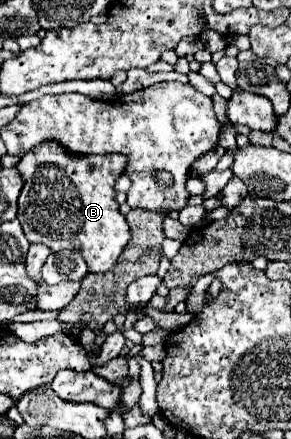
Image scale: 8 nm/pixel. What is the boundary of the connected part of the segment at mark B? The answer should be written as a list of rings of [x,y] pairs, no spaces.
[[[42,143],[34,147],[28,155],[18,163],[18,171],[24,177],[24,187],[18,199],[18,219],[22,223],[22,231],[30,243],[44,243],[54,253],[62,249],[76,249],[88,263],[90,273],[104,273],[112,269],[130,241],[130,229],[124,215],[118,211],[118,203],[114,201],[114,183],[126,167],[124,155],[70,155],[58,143]]]

